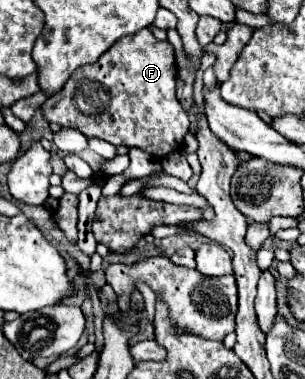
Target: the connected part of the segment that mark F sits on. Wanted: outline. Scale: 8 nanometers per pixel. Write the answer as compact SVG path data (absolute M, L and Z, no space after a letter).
M144 29L132 39L120 39L120 43L114 43L96 63L78 67L64 89L46 99L42 113L50 123L74 127L86 137L98 137L112 145L134 145L144 149L148 155L162 159L182 145L190 123L184 107L176 97L176 75L178 69L174 47L168 41L158 41L150 29Z

